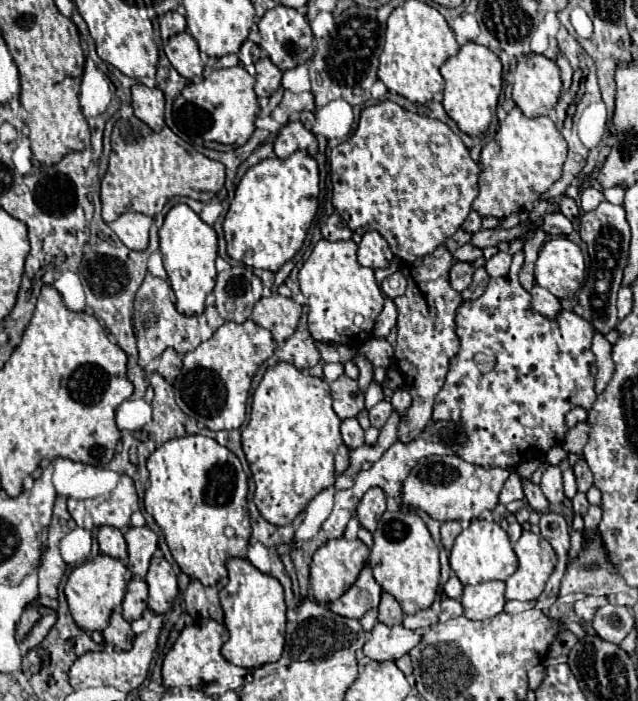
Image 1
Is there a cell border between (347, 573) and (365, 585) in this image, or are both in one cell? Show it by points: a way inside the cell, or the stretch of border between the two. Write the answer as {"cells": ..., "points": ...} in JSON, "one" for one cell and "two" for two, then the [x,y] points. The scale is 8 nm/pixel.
{"cells":"two","points":[[328,605],[331,601],[336,601],[341,597],[345,591],[349,590],[349,587],[359,578],[365,565],[368,564]]}

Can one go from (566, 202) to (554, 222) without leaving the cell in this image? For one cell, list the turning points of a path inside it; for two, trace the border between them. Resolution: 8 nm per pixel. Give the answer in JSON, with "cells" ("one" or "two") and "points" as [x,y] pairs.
{"cells":"two","points":[[556,208],[558,212],[563,213],[563,215],[565,215],[567,219],[570,219],[573,222]]}

